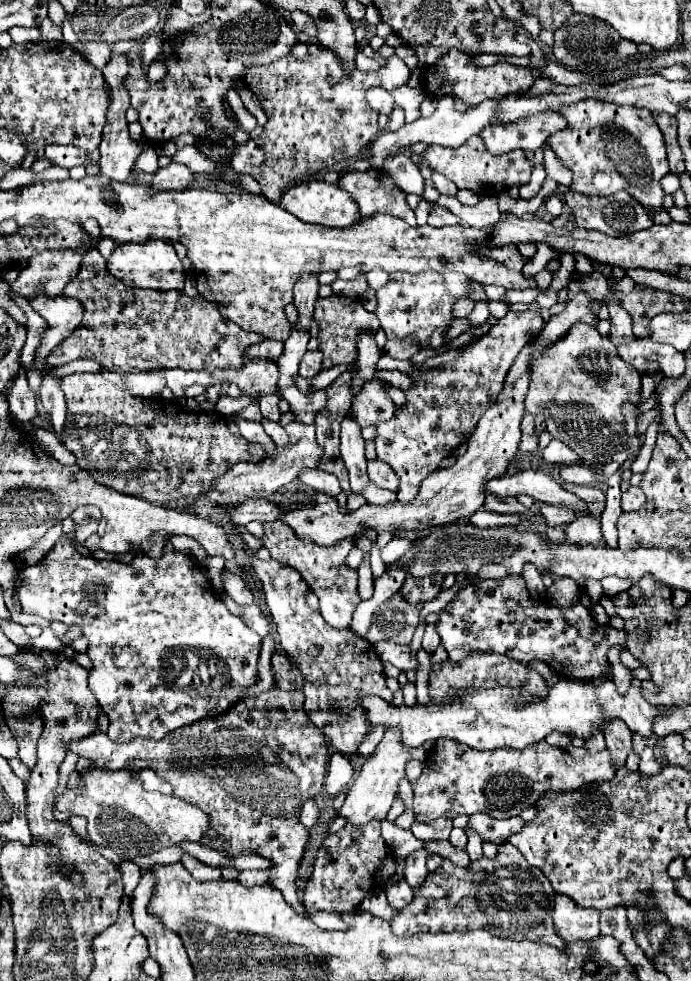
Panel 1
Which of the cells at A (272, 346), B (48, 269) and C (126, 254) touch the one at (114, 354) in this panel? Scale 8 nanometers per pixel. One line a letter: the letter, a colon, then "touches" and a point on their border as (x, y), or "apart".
A: touches (248, 347)
B: touches (70, 280)
C: touches (142, 287)

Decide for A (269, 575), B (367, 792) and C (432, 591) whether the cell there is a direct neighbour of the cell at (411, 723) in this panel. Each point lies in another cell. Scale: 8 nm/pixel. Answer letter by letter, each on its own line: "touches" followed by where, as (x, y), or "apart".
A: touches (377, 696)
B: touches (400, 736)
C: apart

